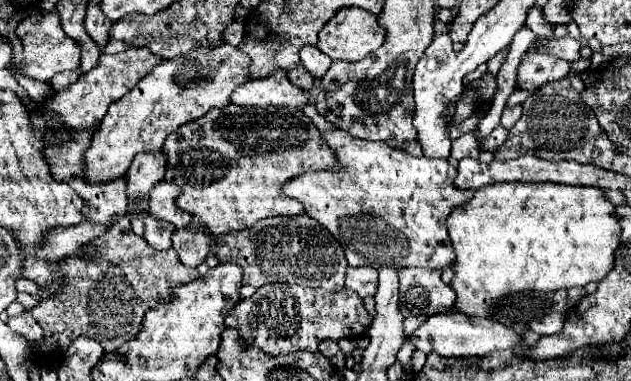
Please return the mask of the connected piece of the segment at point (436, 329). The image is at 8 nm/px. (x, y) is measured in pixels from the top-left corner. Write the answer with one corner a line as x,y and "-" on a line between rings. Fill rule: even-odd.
449,311
449,313
439,313
433,317
427,317
417,329
415,329
417,339
417,349
423,353
439,353
443,357
487,357
495,351
501,349
513,349
513,347
521,347
519,355
527,357
529,355
529,347
521,343
521,335
515,333
513,329
509,329
507,325
499,323
499,321
491,321
491,319
477,319
477,317
469,317
457,311

